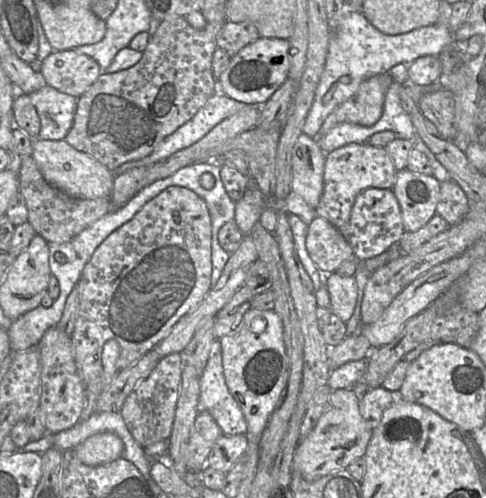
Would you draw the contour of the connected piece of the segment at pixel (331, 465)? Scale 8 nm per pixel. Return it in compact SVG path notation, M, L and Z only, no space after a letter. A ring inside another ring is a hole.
M332 390L327 407L316 426L296 447L293 470L305 480L313 481L334 471L346 469L354 460L364 456L372 432L361 415L359 397L354 390Z

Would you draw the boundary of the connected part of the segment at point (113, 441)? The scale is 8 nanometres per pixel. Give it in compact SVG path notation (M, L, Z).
M110 432L90 436L74 448L77 458L89 466L110 463L121 457L124 449L120 437Z

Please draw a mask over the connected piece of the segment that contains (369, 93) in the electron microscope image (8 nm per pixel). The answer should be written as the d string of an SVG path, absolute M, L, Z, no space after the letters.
M389 73L364 80L352 97L330 113L315 137L324 136L333 126L342 122L374 125L382 116L385 95L393 82Z

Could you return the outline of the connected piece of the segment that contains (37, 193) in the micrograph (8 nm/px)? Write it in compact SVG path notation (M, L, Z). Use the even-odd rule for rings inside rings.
M21 156L19 171L19 192L28 209L28 223L48 243L63 244L71 241L86 227L112 210L109 197L95 199L72 198L48 183L32 156Z

